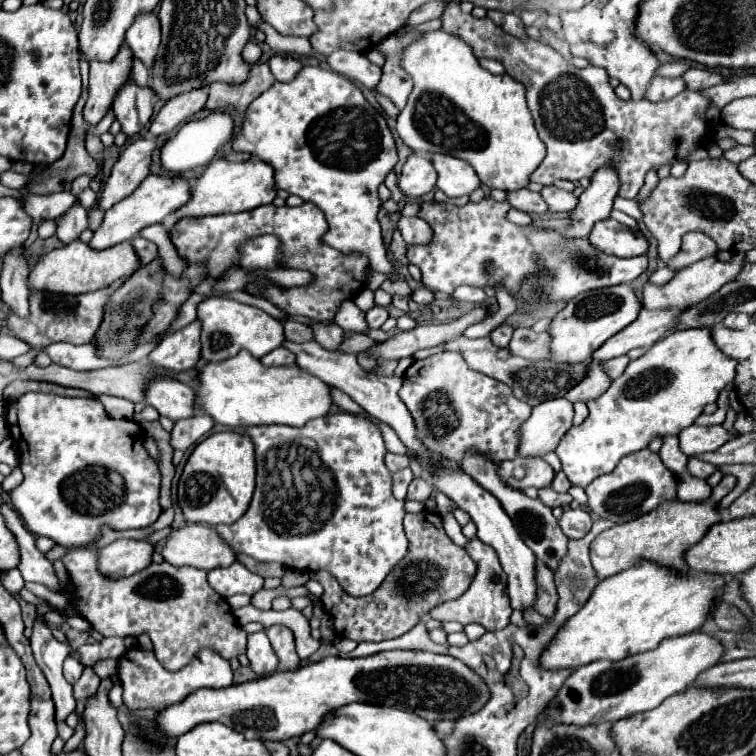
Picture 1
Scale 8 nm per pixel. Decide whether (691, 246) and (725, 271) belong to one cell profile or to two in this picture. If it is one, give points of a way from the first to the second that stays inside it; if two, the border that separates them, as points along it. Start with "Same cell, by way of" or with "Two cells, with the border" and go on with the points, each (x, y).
Two cells, with the border (677, 273), (683, 269), (686, 269), (686, 267), (694, 265), (694, 263), (700, 260), (718, 256)

